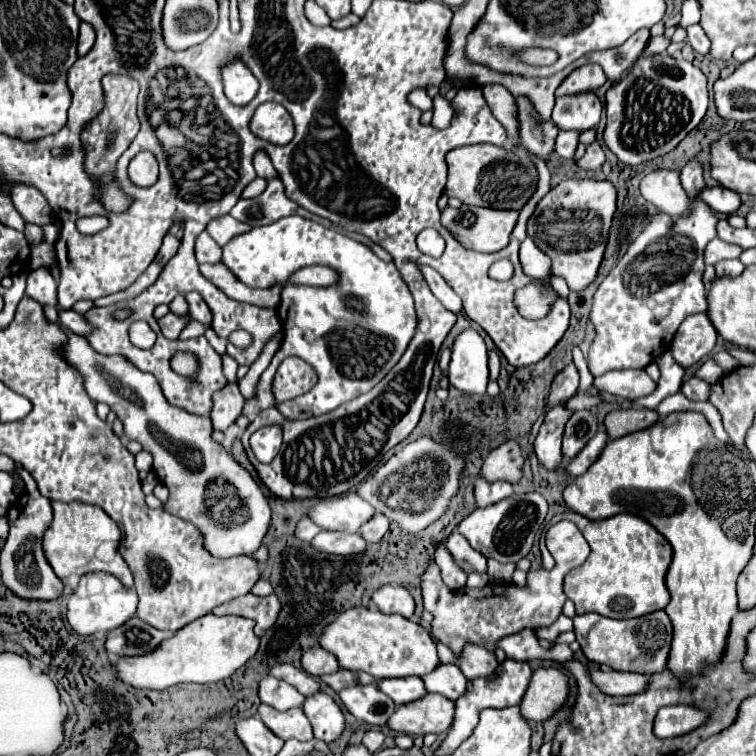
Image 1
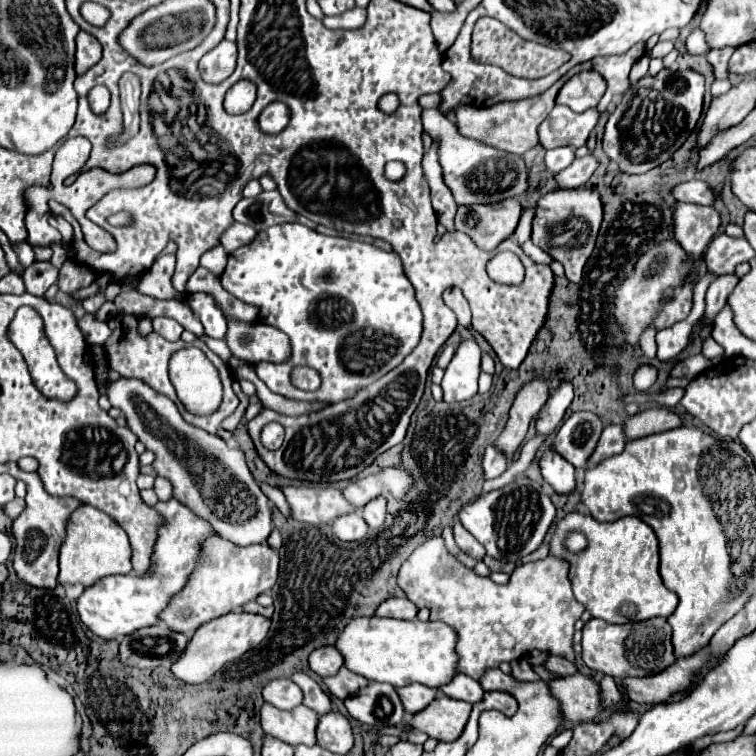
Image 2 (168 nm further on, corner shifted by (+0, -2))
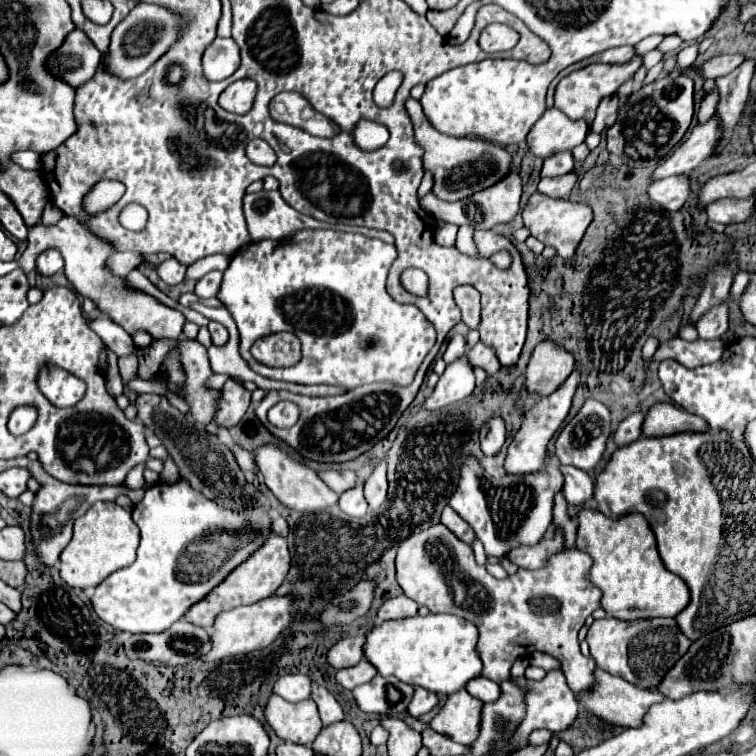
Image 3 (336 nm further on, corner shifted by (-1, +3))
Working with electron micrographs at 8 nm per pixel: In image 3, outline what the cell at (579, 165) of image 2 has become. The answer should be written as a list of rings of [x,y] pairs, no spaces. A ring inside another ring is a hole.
[[[565,174],[559,178],[541,178],[537,192],[551,196],[551,198],[569,198],[569,192],[573,188],[573,184],[577,182],[577,174]]]

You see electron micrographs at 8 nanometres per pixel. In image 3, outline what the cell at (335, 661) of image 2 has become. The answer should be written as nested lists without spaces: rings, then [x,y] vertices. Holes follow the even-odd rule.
[[[347,636],[341,638],[327,654],[327,662],[335,668],[349,668],[355,666],[365,654],[363,654],[363,644],[365,644],[365,636]]]

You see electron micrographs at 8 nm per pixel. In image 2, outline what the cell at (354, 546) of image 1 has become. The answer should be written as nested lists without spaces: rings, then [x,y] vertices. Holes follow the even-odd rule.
[[[344,515],[344,519],[336,519],[332,523],[332,533],[340,541],[362,541],[368,533],[366,521],[362,515]]]

